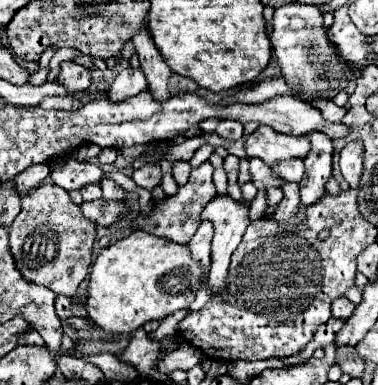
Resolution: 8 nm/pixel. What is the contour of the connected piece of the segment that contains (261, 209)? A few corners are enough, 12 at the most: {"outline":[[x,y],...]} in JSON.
{"outline":[[265,190],[249,206],[249,218],[259,220],[267,210]]}

